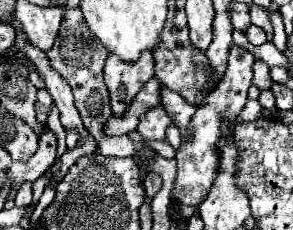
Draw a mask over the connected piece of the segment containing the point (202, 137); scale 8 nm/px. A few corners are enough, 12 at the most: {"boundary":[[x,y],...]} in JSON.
{"boundary":[[230,45],[222,81],[176,149],[172,197],[200,205],[218,169],[222,117],[246,105],[254,55]]}

